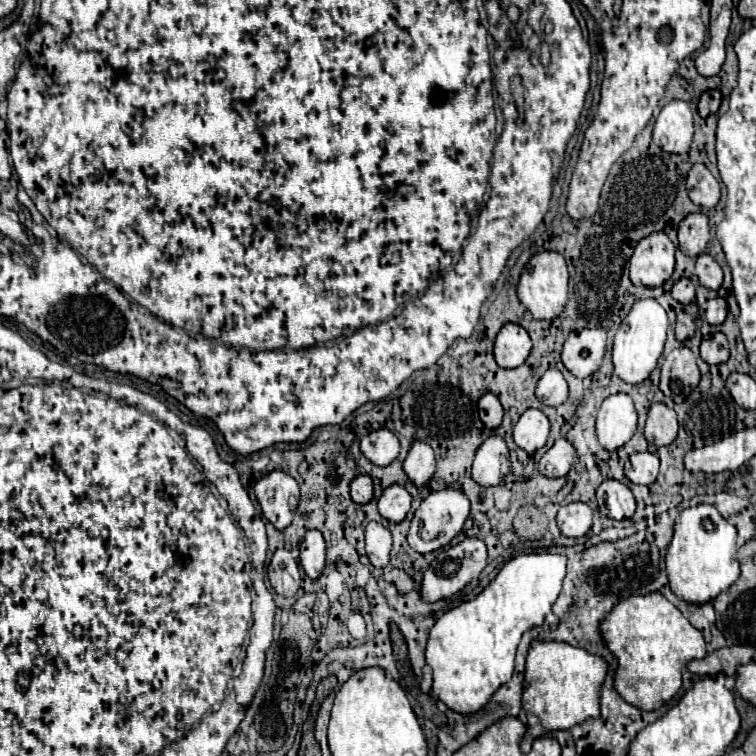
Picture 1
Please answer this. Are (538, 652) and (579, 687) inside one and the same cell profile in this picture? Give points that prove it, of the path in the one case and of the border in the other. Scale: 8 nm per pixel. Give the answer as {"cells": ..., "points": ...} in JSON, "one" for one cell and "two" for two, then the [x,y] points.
{"cells":"one","points":[[564,673],[570,678]]}

